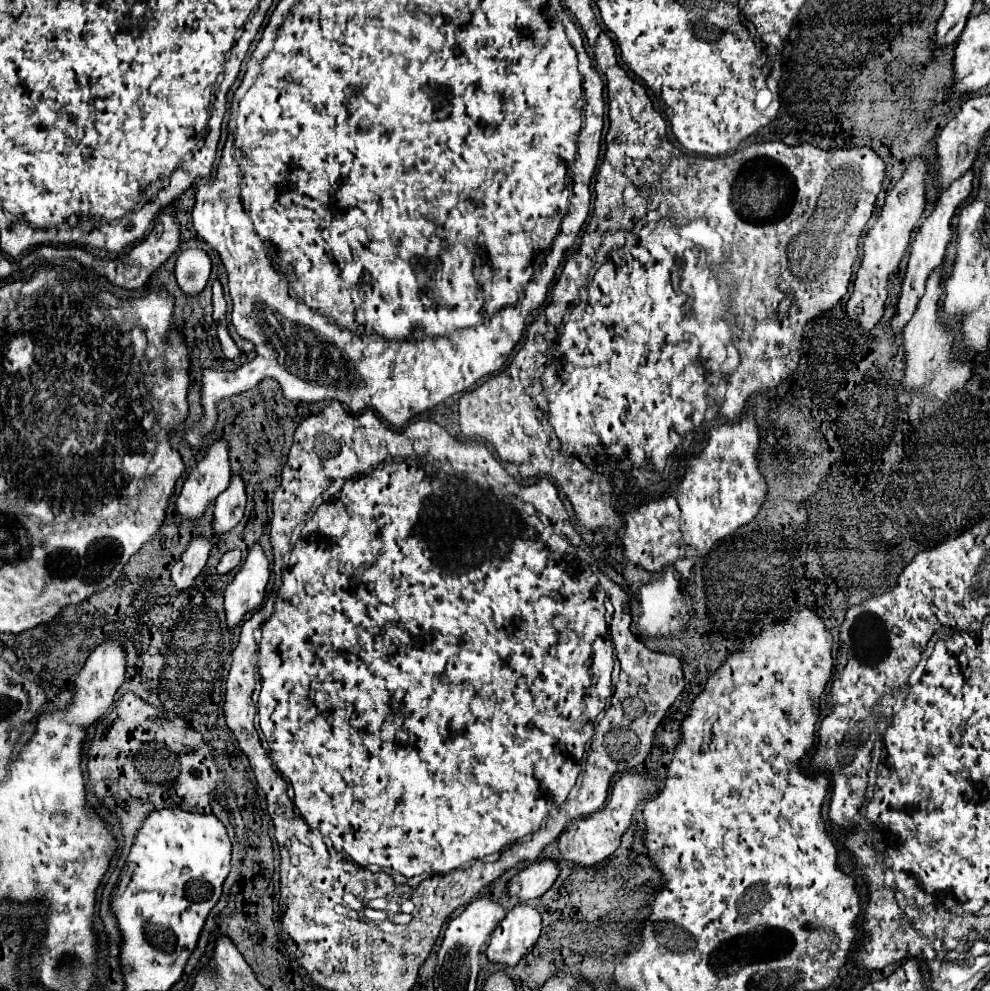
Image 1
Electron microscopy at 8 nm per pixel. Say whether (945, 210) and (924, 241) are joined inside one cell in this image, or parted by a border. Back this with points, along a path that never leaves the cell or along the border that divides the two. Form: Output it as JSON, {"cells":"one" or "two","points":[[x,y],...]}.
{"cells":"one","points":[[936,230]]}

